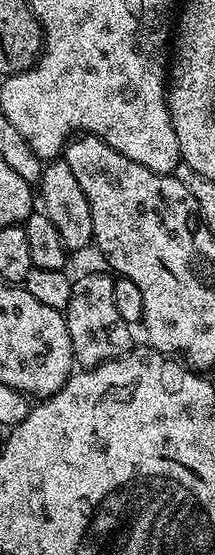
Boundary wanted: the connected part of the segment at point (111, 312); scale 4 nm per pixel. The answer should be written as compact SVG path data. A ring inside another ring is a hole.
M89 272L86 276L76 277L71 290L71 302L67 302L63 313L65 325L71 334L74 361L85 370L125 356L135 347L134 329L121 317L115 306L114 277L105 272Z

